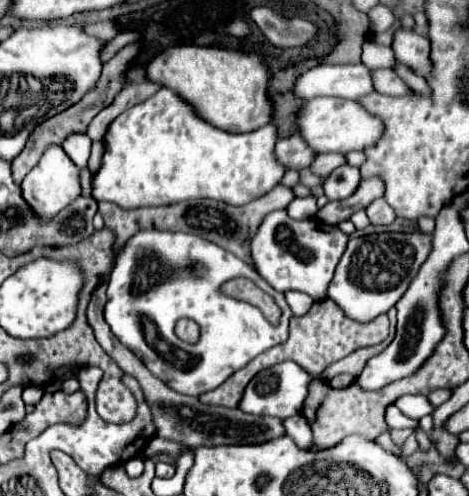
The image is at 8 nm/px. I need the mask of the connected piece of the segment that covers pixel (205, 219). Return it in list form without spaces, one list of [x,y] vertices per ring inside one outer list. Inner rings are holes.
[[[275,186],[271,192],[255,198],[253,202],[245,204],[245,206],[231,206],[231,204],[223,204],[217,200],[185,200],[185,202],[175,202],[169,206],[147,206],[137,209],[118,209],[117,204],[113,202],[99,202],[99,212],[103,214],[105,226],[115,230],[115,252],[119,250],[119,246],[123,244],[123,240],[131,238],[135,232],[142,229],[163,228],[163,230],[181,230],[181,232],[191,232],[197,234],[205,240],[211,240],[213,244],[219,244],[221,248],[225,248],[227,252],[235,254],[237,258],[241,258],[245,264],[253,266],[253,258],[251,258],[251,238],[255,236],[259,224],[263,222],[263,218],[273,212],[273,210],[283,210],[287,208],[287,204],[295,198],[293,190],[287,186]],[[115,213],[117,216],[115,216]],[[125,218],[125,223],[121,221]]]

